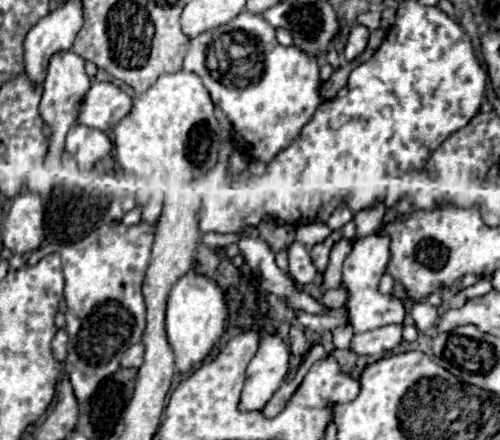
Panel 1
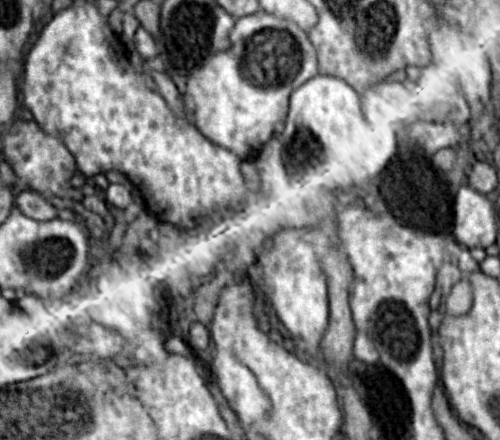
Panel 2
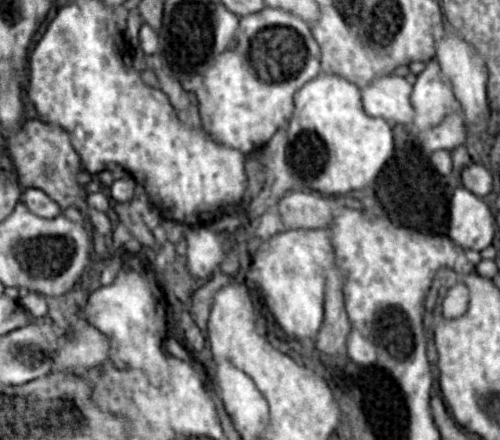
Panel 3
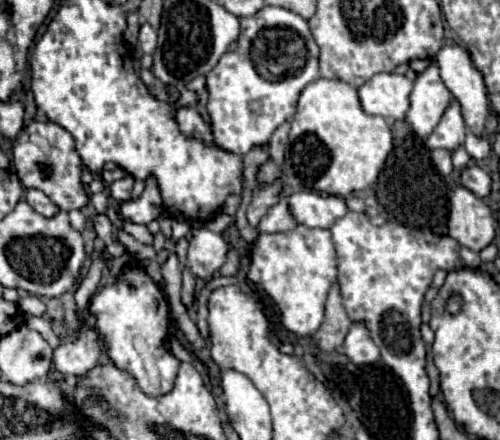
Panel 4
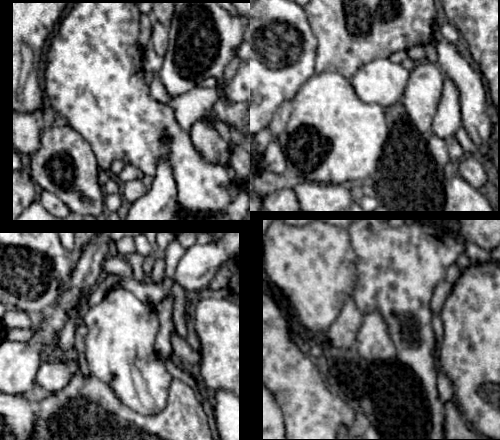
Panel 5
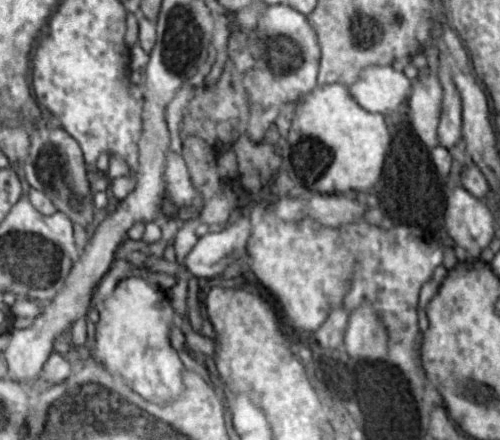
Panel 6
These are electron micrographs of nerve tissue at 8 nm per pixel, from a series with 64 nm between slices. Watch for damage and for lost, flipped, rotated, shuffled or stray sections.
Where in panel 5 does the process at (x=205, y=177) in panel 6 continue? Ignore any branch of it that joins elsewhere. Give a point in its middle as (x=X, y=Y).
(x=207, y=140)

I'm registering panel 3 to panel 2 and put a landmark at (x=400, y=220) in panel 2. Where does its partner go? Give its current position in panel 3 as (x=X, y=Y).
(x=396, y=223)

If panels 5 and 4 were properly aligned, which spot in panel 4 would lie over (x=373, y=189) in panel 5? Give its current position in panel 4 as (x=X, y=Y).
(x=376, y=199)

